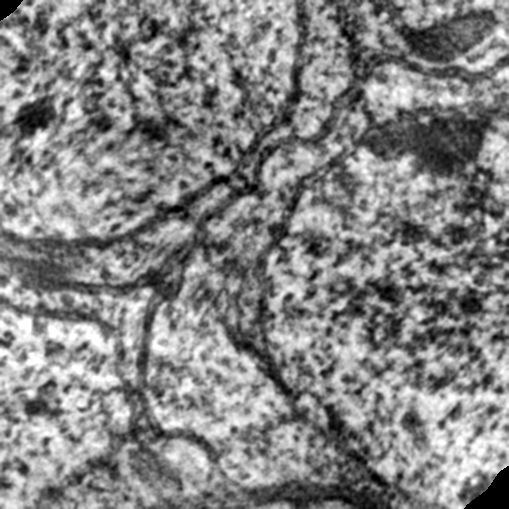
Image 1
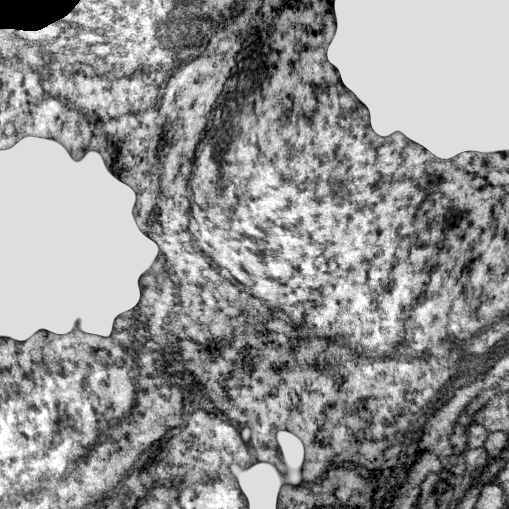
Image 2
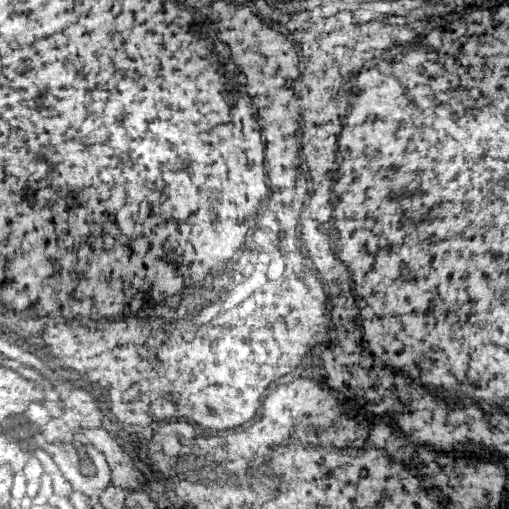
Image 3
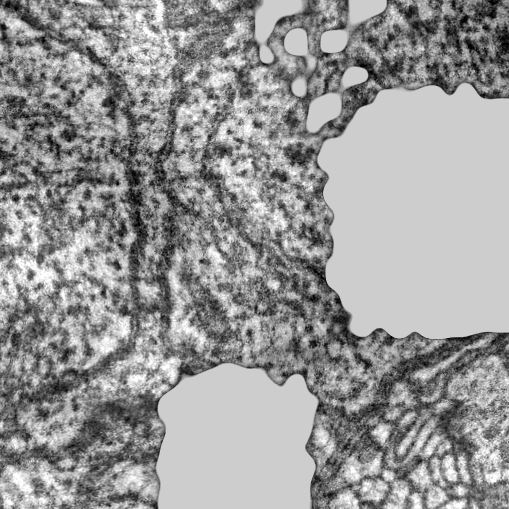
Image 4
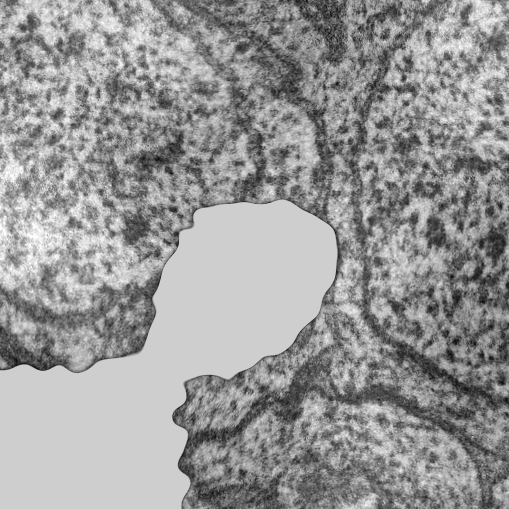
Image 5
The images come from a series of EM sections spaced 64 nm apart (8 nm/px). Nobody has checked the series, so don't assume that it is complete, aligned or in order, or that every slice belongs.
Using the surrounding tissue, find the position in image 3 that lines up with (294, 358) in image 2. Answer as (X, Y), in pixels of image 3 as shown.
(206, 324)

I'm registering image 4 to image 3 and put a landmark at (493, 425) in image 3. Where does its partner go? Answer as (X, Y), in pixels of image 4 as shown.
(0, 440)

